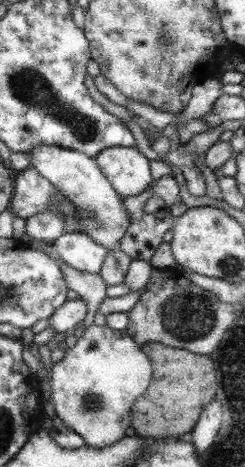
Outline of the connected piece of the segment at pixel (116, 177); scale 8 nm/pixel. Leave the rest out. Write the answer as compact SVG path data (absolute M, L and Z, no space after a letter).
M135 146L109 147L97 153L95 159L104 177L123 198L142 193L152 182L148 159Z

